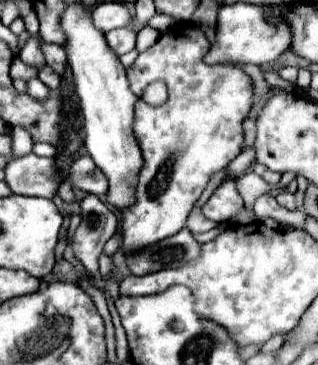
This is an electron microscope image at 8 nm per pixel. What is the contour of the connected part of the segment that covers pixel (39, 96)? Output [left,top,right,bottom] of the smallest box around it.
[26,78,48,100]

